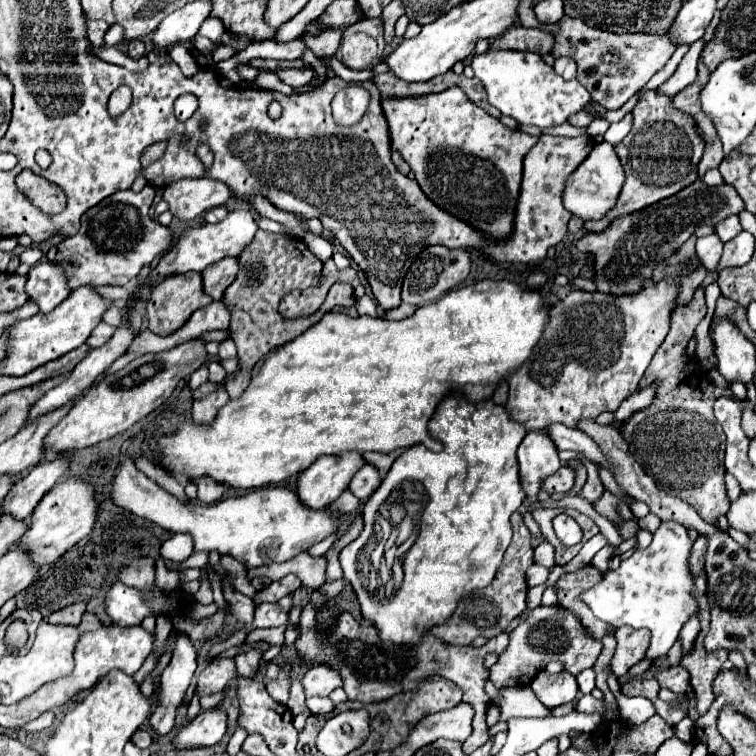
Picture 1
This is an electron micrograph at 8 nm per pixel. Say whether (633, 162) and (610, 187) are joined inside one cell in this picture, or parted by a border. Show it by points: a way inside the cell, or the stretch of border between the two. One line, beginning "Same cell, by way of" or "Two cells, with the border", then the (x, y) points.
Two cells, with the border (585, 223), (603, 220), (604, 216), (614, 209), (622, 191), (622, 186), (625, 182), (625, 172), (614, 145)

